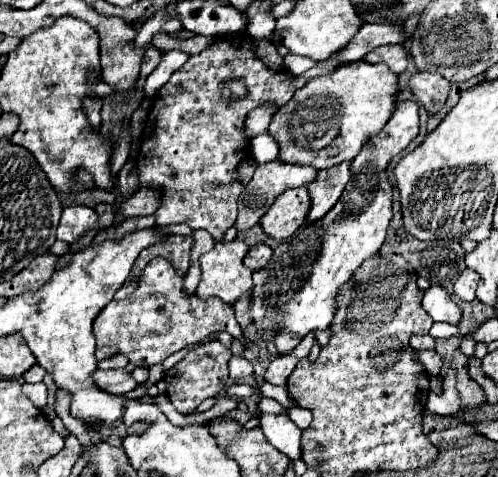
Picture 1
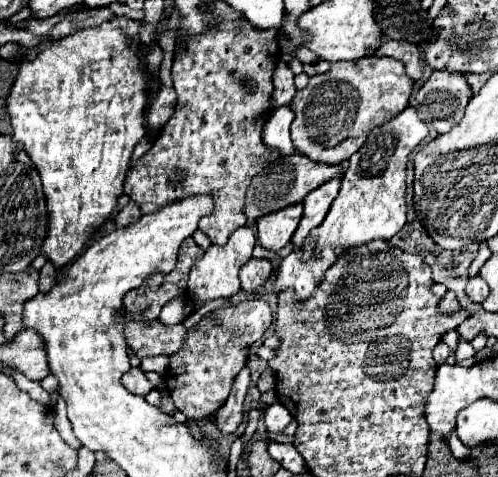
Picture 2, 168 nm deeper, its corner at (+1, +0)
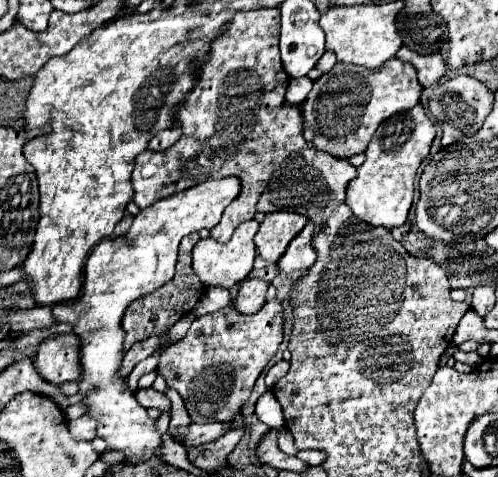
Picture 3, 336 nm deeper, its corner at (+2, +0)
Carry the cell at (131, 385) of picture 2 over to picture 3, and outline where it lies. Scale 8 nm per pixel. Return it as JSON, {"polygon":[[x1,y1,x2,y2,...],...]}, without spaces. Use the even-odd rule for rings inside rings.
{"polygon":[[138,388,134,392,136,400,140,406,144,408,158,408,158,410,170,410,170,400,166,398,166,394,154,390,154,388]]}

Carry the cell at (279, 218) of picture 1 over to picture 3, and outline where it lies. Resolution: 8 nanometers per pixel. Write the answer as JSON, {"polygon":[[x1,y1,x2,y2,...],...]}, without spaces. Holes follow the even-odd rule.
{"polygon":[[296,212,266,214,254,236,258,254,268,262,278,262,286,252,290,240,304,228,306,220,306,216]]}

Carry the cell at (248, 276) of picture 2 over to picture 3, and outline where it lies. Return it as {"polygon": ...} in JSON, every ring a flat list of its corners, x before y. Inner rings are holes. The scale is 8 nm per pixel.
{"polygon":[[260,278,244,280,240,286,240,292,238,292,238,298,234,302,236,310,242,314,258,312,266,302,266,290,268,290,268,282,260,280]]}

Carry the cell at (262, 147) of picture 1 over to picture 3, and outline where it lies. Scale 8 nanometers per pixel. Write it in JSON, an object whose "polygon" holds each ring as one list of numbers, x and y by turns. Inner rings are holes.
{"polygon":[[298,78,298,80,290,80,288,90,286,90,286,104,288,106,300,106,300,102,306,100,308,92,312,90,312,80]]}

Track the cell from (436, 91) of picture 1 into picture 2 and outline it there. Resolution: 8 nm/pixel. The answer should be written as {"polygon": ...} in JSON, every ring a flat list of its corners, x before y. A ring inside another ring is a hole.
{"polygon":[[437,70,417,92,421,118,435,126,439,134,445,134,463,118,471,96,473,92,463,74]]}

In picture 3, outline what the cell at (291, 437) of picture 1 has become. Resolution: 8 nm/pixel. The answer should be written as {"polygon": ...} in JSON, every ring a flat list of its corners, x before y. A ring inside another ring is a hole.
{"polygon":[[266,392,258,398,256,402,256,416,268,424,268,428,282,428,284,426,284,416,278,400,274,398,272,392]]}

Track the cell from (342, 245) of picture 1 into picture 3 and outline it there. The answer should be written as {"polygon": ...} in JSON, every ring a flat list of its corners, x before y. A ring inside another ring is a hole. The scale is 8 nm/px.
{"polygon":[[422,106,390,116,384,124,380,124,364,152,364,164,356,168,358,176,350,180,346,188,346,204,358,220,372,226,384,226,388,230,406,222,414,196,414,176,420,162,428,156,434,136,436,128,424,114]]}

